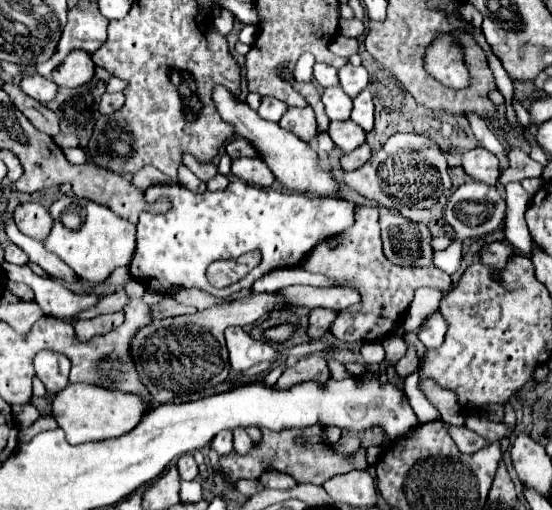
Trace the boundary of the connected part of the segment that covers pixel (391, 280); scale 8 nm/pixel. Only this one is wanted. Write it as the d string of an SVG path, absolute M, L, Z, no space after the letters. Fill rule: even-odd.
M357 206L357 224L345 234L337 234L341 238L341 244L337 248L329 248L329 238L325 242L319 242L317 250L309 254L309 258L301 264L303 270L325 274L329 278L345 280L351 288L355 288L361 294L361 304L355 304L343 312L339 312L337 322L333 322L331 334L343 342L373 342L383 340L387 334L395 330L399 320L403 318L403 312L409 308L413 300L413 292L419 286L431 286L439 290L451 290L453 280L449 274L429 266L429 268L401 268L393 262L389 262L383 256L381 250L381 238L379 238L379 210L369 206Z

